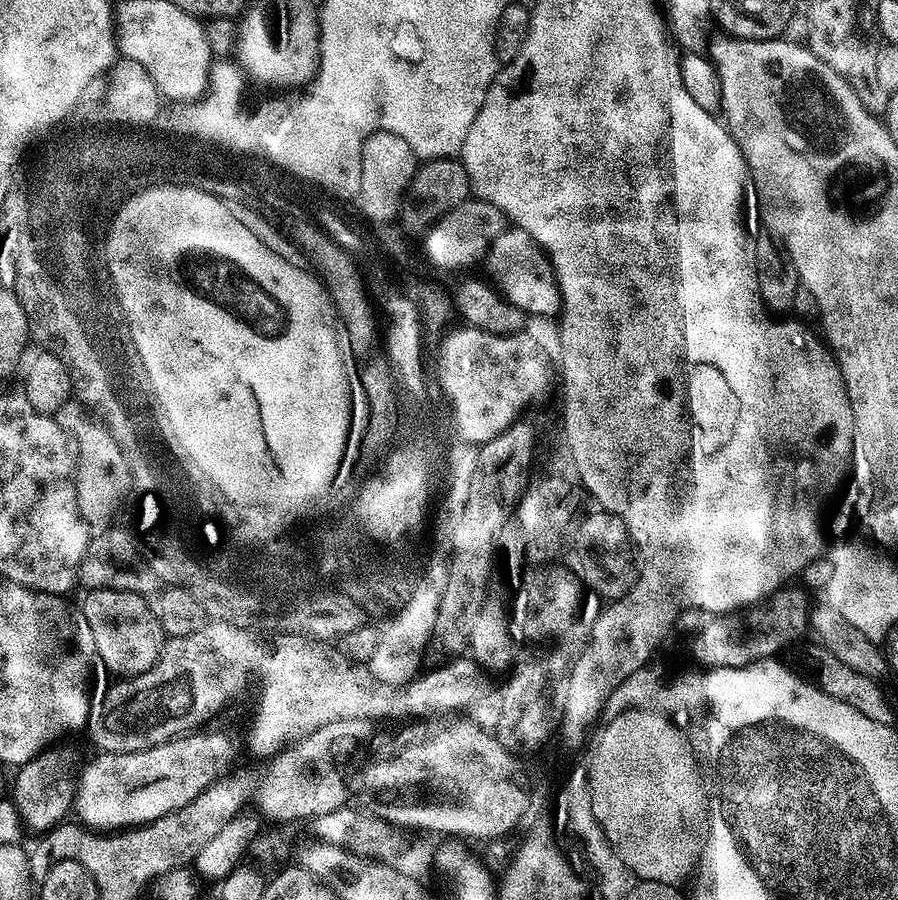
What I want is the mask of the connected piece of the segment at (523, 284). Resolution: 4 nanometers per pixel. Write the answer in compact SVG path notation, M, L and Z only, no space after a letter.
M510 226L491 244L486 257L486 265L492 277L507 300L513 302L526 316L542 318L556 317L563 309L563 296L560 295L556 281L555 268L536 239L531 238L526 230Z

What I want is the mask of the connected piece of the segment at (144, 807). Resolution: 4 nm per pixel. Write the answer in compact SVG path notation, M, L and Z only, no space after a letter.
M196 730L191 734L177 736L175 740L167 740L164 744L130 754L96 754L88 765L83 765L84 773L82 768L78 776L74 812L75 815L80 815L77 816L79 823L93 830L127 830L133 826L148 824L193 802L225 775L223 772L232 760L231 738L224 732L204 731L208 730Z

